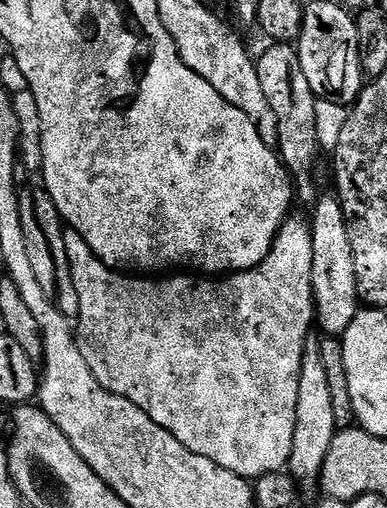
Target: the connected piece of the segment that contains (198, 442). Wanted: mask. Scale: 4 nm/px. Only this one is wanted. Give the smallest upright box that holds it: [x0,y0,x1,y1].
[65,216,316,480]

